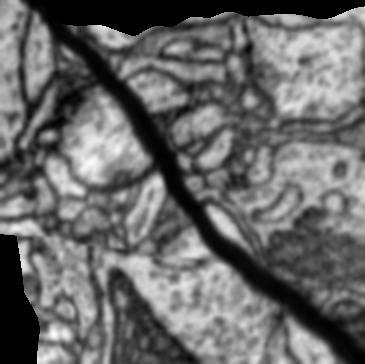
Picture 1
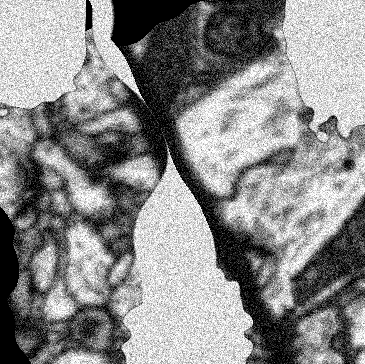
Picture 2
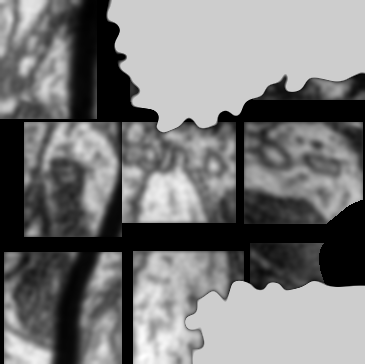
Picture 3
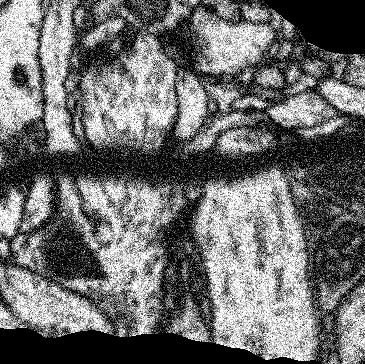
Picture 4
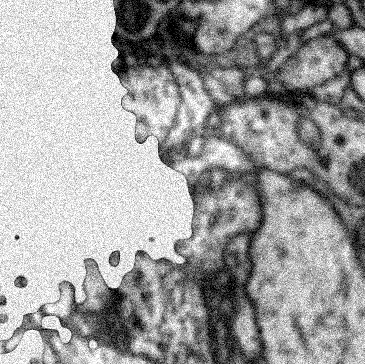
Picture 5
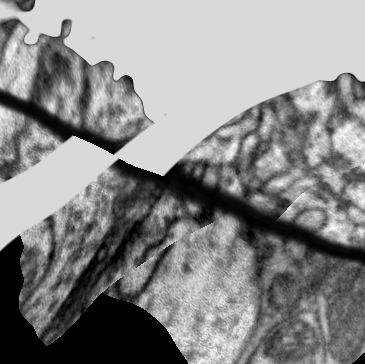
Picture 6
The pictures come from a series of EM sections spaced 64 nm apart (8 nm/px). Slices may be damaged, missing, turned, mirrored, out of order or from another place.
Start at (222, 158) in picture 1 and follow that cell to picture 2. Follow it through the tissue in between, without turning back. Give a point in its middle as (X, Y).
(141, 169)

